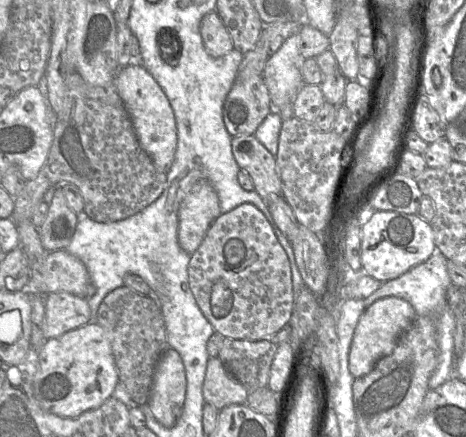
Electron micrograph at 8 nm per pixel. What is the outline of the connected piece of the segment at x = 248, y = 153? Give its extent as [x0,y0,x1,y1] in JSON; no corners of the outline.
[231,135,282,198]

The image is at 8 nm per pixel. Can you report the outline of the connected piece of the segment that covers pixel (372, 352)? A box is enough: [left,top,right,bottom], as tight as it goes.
[348,297,417,378]

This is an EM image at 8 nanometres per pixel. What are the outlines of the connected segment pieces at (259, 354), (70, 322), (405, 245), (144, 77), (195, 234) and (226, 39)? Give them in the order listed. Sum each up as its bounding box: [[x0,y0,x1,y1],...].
[[217,325,291,392],[43,291,92,340],[361,211,435,282],[116,64,177,173],[178,180,221,254],[200,12,234,58]]

